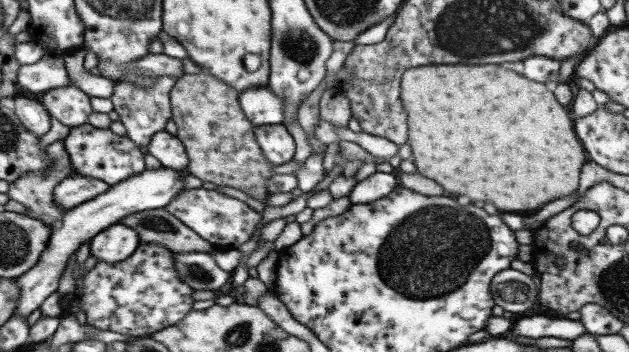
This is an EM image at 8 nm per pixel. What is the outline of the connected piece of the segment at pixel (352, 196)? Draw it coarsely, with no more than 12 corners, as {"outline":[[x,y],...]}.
{"outline":[[376,171],[347,195],[354,205],[386,197],[398,173]]}

